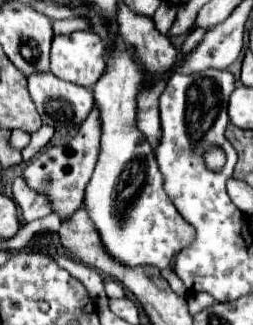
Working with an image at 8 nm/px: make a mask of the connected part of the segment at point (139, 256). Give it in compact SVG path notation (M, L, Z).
M115 48L109 56L107 70L103 78L93 86L93 96L95 104L99 106L101 112L101 122L103 122L103 134L101 134L101 150L99 150L99 160L93 172L91 182L87 184L85 190L85 208L95 224L95 228L101 232L105 250L119 262L129 264L129 266L139 266L139 264L151 264L163 270L167 268L173 260L173 256L187 248L191 242L195 242L195 228L181 218L181 214L175 210L173 202L165 196L163 190L163 180L159 178L159 168L155 162L155 154L151 152L149 142L143 138L143 134L135 126L135 108L137 108L137 92L143 88L143 70L133 62L131 50L129 48Z

